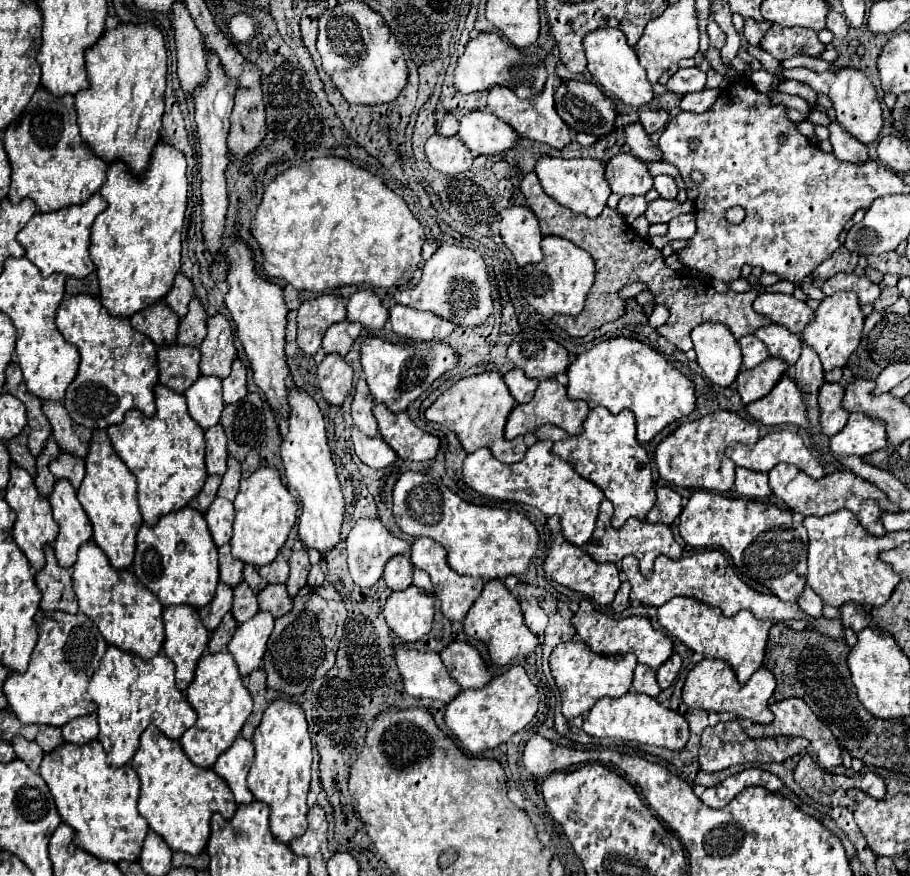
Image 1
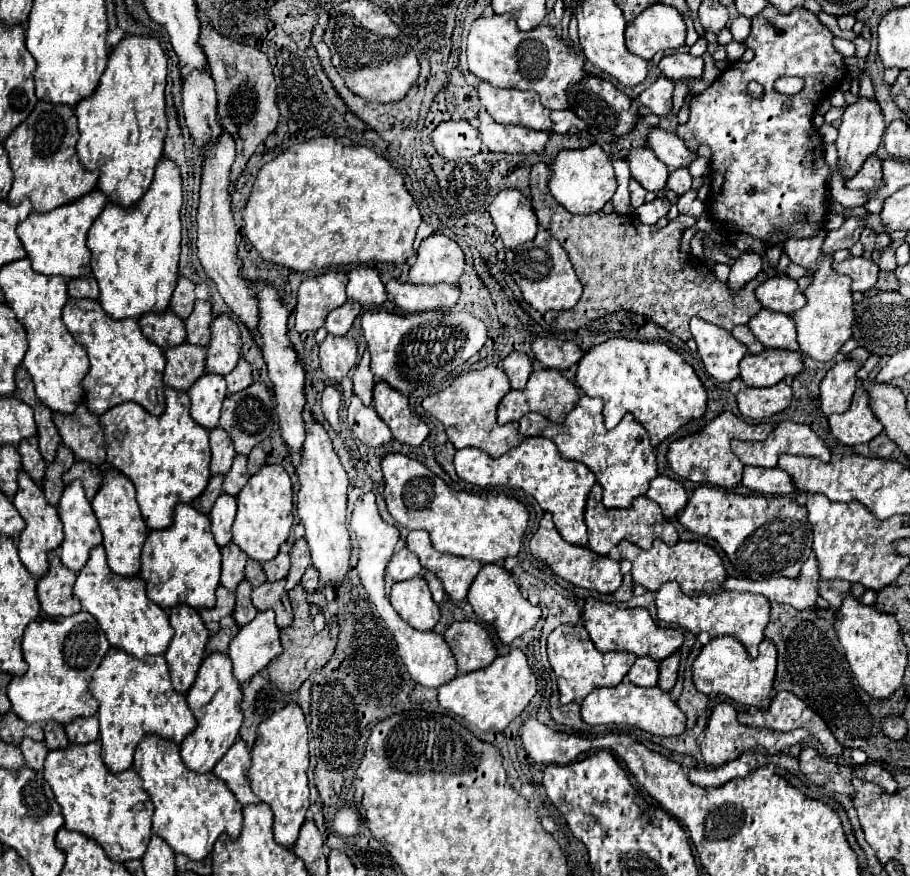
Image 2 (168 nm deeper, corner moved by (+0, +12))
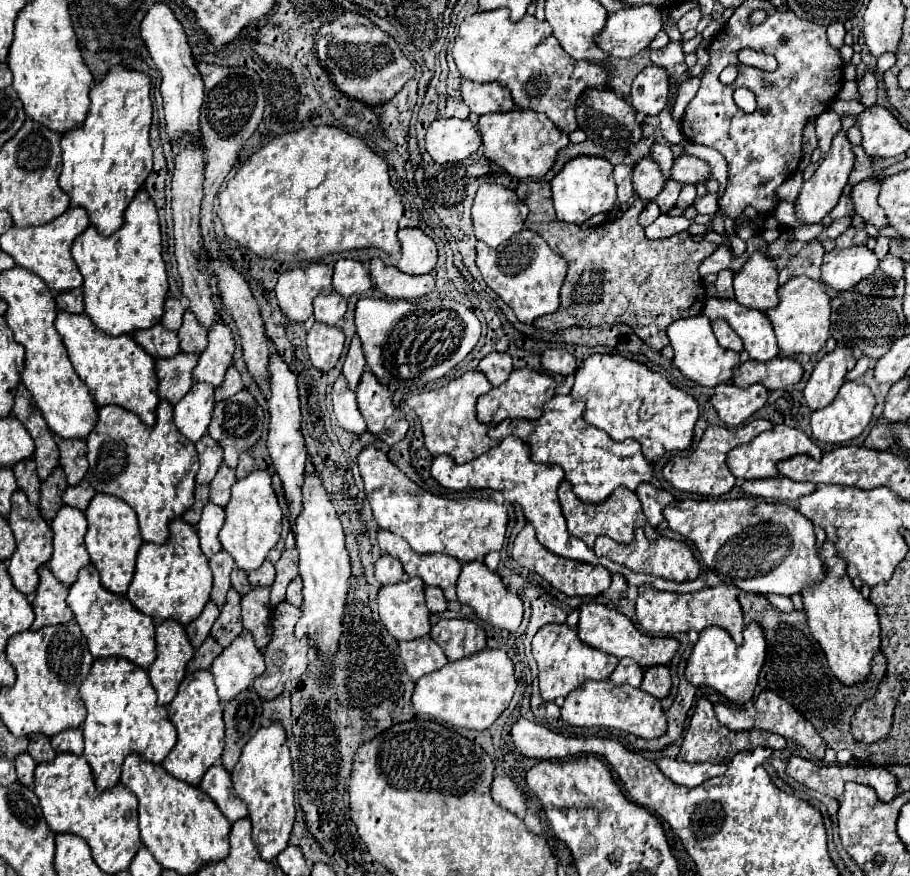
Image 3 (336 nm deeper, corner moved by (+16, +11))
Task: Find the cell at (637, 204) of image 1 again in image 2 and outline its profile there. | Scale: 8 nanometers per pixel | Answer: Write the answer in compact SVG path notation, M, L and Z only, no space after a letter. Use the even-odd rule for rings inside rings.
M630 180L630 196L632 196L632 208L638 208L644 204L646 190L636 180Z

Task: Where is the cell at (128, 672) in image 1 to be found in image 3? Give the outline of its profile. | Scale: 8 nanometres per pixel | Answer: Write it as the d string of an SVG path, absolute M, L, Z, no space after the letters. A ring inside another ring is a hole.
M120 657L96 659L78 695L88 709L84 721L84 755L92 767L98 789L108 789L118 783L126 755L138 753L146 761L160 763L176 745L176 729L168 719L168 711L156 703L148 673L146 669L136 667L136 663Z

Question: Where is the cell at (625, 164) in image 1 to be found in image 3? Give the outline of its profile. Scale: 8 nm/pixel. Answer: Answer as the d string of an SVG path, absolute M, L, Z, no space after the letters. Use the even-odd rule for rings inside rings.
M642 157L632 167L632 185L634 195L642 201L652 201L664 187L666 179L662 177L658 165L650 157Z

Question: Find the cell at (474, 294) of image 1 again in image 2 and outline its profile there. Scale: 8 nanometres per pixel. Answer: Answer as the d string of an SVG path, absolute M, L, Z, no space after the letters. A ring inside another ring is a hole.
M432 234L424 238L416 250L416 262L410 268L410 282L452 282L458 284L460 276L464 272L464 254L462 248L442 236Z

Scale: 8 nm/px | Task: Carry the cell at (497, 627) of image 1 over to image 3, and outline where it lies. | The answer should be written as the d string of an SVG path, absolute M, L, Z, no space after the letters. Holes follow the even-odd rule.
M470 561L462 567L462 573L456 583L456 591L458 591L458 601L464 605L470 605L476 611L476 615L490 627L516 631L518 625L522 623L524 607L522 607L520 597L508 593L502 579L498 577L498 573L492 573L482 561Z

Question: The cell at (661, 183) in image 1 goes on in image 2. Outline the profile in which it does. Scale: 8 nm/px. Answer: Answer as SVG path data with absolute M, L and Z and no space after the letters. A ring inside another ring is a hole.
M674 170L670 176L668 176L668 186L670 190L674 190L678 196L686 194L690 188L692 188L692 176L688 170Z

